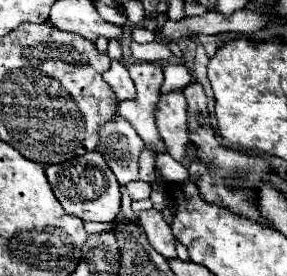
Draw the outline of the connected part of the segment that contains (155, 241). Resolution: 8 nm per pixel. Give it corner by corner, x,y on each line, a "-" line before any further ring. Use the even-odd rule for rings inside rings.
157,209
141,211
139,221
141,221
141,227
143,227
151,247
155,251
159,251
165,259
175,259
177,257
177,253
175,253
175,237
173,237
171,227
163,221
161,211
157,211

